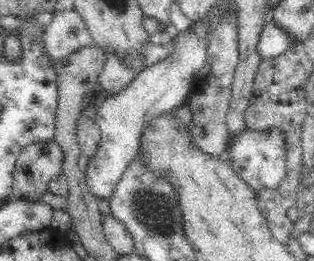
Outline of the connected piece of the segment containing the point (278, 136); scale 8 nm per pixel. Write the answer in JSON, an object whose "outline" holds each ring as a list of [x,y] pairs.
{"outline":[[[279,127],[271,131],[253,131],[245,129],[233,137],[229,137],[225,149],[227,159],[232,163],[233,169],[243,181],[252,189],[259,190],[261,187],[274,189],[285,178],[287,171],[285,163],[285,136]]]}

